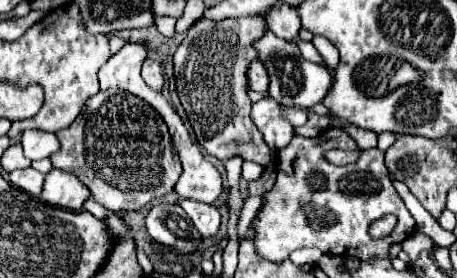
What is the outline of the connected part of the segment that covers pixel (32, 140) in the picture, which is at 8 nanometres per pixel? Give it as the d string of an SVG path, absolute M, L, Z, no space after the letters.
M26 130L26 134L22 134L22 146L24 146L24 156L28 160L44 160L60 150L56 134L40 130Z

